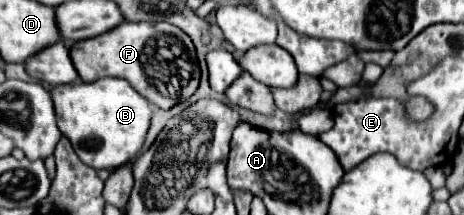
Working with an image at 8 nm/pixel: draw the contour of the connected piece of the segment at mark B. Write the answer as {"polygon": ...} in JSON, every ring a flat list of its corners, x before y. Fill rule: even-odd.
{"polygon":[[102,78,96,82,72,82,50,92,58,128,72,142,78,158,100,170,116,170,132,160,146,138,152,108,126,80]]}

